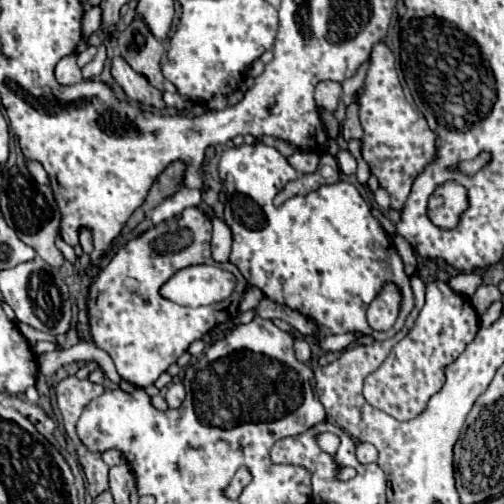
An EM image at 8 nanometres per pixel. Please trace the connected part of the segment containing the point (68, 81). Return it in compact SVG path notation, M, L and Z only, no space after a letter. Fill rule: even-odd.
M66 55L58 61L56 65L56 71L54 71L54 77L58 83L62 85L74 85L74 83L80 83L82 81L82 73L80 73L80 67L76 65L76 55Z

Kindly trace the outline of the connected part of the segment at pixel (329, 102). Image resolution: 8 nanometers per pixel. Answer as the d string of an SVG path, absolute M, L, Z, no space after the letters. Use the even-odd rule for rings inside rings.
M322 81L316 85L316 105L328 111L336 111L342 97L342 87L336 81Z

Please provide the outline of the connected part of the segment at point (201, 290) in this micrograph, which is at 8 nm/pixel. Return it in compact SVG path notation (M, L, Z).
M190 265L174 273L162 287L160 295L172 303L200 307L220 303L234 291L236 277L216 265Z

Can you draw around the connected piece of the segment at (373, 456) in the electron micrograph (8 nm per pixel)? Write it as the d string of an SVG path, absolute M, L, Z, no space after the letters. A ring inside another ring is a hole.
M358 443L356 445L356 457L360 463L374 463L378 459L378 451L370 443Z

